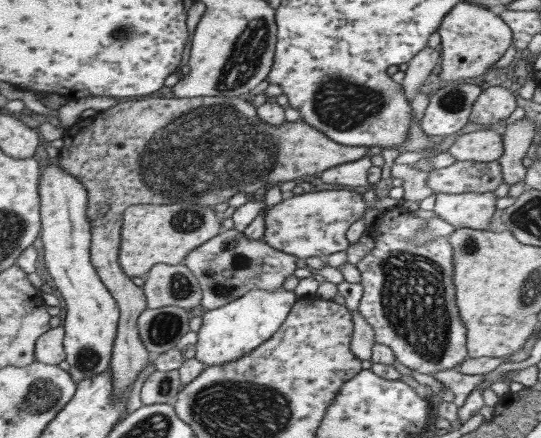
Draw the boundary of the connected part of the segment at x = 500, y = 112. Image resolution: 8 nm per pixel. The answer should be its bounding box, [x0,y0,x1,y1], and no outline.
[468,86,515,125]

